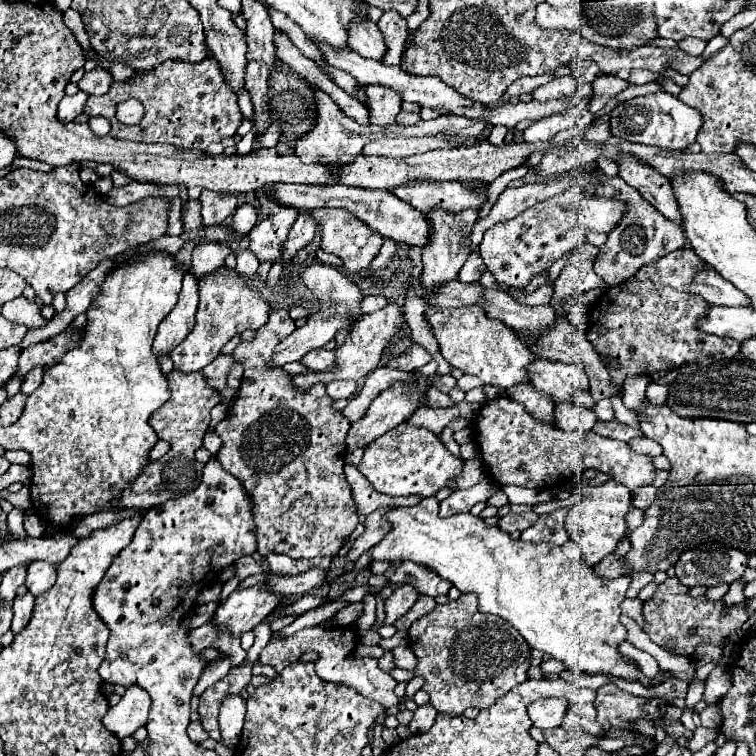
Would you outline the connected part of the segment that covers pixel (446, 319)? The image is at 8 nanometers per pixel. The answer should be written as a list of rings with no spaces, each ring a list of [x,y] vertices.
[[[480,305],[472,307],[456,307],[456,309],[440,309],[426,307],[426,321],[432,327],[432,333],[440,345],[442,357],[456,369],[480,377],[486,385],[496,385],[500,389],[514,387],[516,383],[526,383],[526,365],[534,355],[526,349],[526,345],[514,335],[510,327],[500,323],[498,319],[486,317]]]

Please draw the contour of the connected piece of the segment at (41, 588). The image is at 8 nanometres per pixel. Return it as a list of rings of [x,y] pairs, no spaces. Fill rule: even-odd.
[[[34,561],[28,569],[26,575],[26,587],[28,591],[38,597],[42,593],[46,593],[56,581],[56,565],[48,563],[48,561]]]

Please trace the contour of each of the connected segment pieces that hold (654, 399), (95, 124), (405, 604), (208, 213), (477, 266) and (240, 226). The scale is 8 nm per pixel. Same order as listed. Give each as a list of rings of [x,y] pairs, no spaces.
[[[648,385],[646,399],[652,405],[664,405],[666,403],[666,395],[668,395],[668,387],[666,385]]]
[[[102,116],[91,117],[88,124],[93,133],[98,137],[106,136],[111,129],[111,124],[108,119]]]
[[[412,585],[398,587],[392,593],[392,597],[386,599],[386,605],[384,605],[384,613],[386,613],[384,625],[392,625],[398,617],[402,617],[414,605],[416,599],[418,599],[418,591]]]
[[[203,189],[200,203],[202,203],[204,225],[222,225],[222,221],[228,215],[232,215],[234,209],[238,207],[238,201],[230,199],[230,195],[208,189]]]
[[[470,253],[468,261],[458,271],[458,279],[462,283],[476,283],[476,281],[480,281],[484,271],[486,271],[486,265],[482,263],[482,257],[478,253]]]
[[[244,203],[244,205],[240,205],[238,211],[236,211],[236,215],[234,215],[234,225],[232,225],[232,227],[234,227],[238,233],[246,235],[246,233],[256,225],[256,221],[258,221],[258,209],[252,207],[252,205],[248,205],[248,203]]]

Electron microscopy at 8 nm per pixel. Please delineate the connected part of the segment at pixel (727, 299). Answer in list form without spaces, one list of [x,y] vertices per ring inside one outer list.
[[[704,267],[696,273],[694,283],[686,287],[686,293],[700,295],[710,305],[726,305],[726,307],[750,307],[750,301],[742,291],[738,291],[730,281],[722,279],[718,271],[712,271],[712,267]]]

